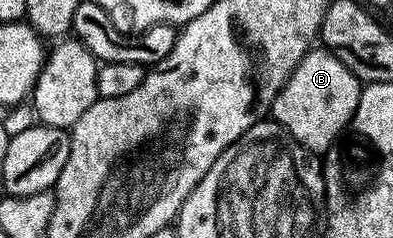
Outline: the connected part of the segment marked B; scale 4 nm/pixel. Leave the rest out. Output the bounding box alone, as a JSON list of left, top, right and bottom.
[273,48,362,152]

